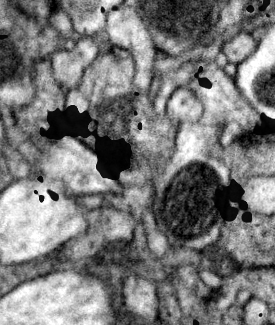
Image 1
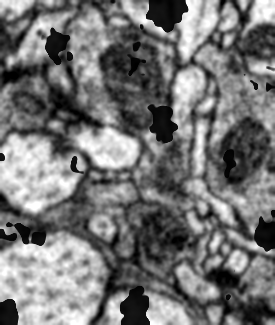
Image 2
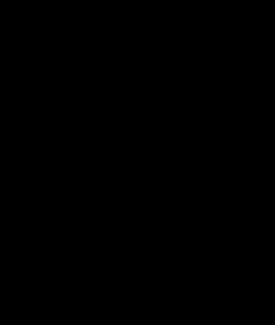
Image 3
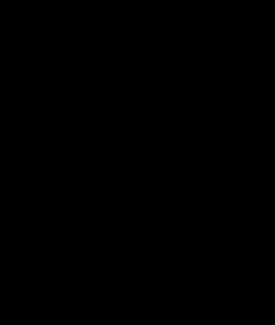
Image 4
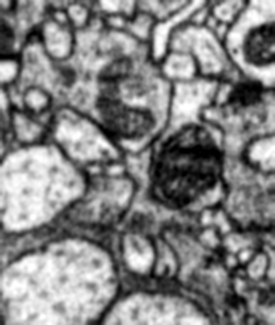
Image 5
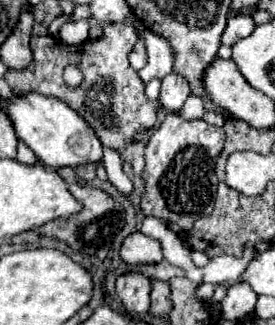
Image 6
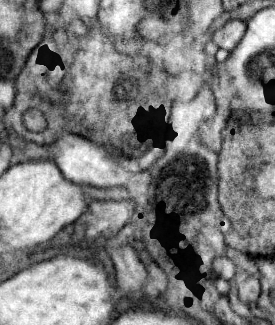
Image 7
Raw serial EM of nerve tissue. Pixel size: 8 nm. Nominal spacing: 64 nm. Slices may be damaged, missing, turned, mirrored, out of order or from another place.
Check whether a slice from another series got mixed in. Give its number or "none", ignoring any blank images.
none

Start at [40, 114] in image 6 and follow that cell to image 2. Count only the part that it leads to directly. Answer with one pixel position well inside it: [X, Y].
[109, 149]

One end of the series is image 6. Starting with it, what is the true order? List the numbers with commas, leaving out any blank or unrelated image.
6, 1, 5, 7, 2

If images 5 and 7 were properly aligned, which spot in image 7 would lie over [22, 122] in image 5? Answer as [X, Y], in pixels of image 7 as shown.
[19, 142]

